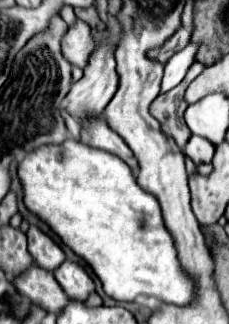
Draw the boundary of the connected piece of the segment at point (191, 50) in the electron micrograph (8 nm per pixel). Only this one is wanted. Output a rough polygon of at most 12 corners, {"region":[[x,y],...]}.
{"region":[[190,42],[166,62],[162,94],[184,80],[198,44]]}

